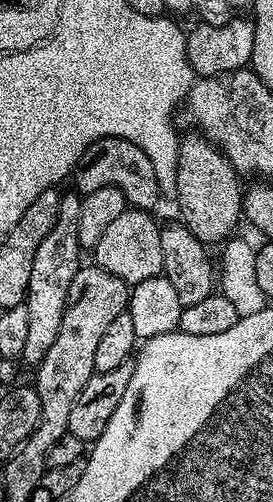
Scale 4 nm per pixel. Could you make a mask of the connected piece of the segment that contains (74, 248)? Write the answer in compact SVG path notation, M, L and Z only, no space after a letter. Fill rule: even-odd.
M66 193L61 199L61 211L55 220L55 228L47 232L43 244L39 244L39 249L35 252L35 261L31 264L31 284L23 303L28 315L28 335L20 357L20 361L24 365L26 362L29 368L36 368L43 356L47 356L47 348L55 344L55 336L59 336L59 324L63 324L71 280L75 280L83 265L83 247L79 240L80 211L81 198L76 193Z

